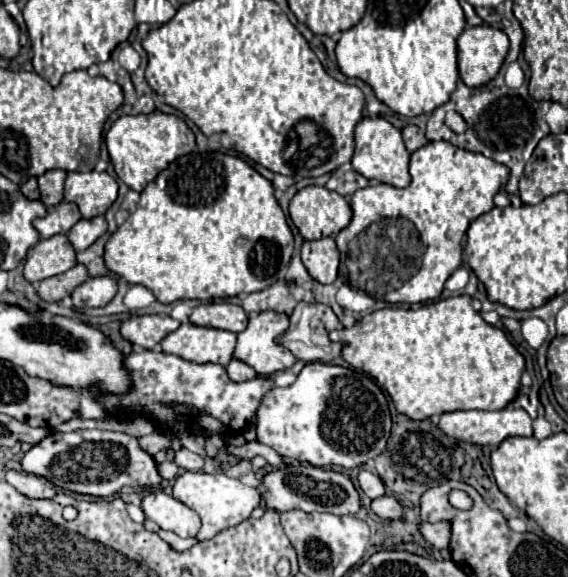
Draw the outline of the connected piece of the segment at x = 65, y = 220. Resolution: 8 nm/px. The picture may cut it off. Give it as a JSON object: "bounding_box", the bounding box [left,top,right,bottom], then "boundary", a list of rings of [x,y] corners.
{"bounding_box":[34,202,80,238],"boundary":[[[60,202],[58,206],[50,208],[44,218],[34,220],[34,228],[40,232],[42,238],[50,238],[54,234],[66,234],[78,220],[80,210],[72,202]]]}

